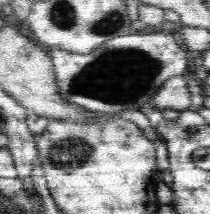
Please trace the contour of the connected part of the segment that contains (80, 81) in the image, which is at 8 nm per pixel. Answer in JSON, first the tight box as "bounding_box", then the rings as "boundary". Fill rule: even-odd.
{"bounding_box":[50,31,191,115],"boundary":[[[132,31],[106,41],[91,53],[69,53],[51,48],[50,56],[57,76],[57,88],[69,103],[99,113],[99,115],[122,115],[122,111],[143,107],[158,93],[163,83],[176,76],[191,72],[187,49],[177,33]]]}

